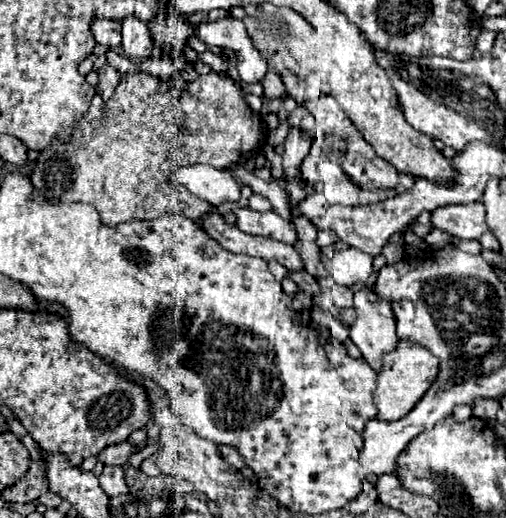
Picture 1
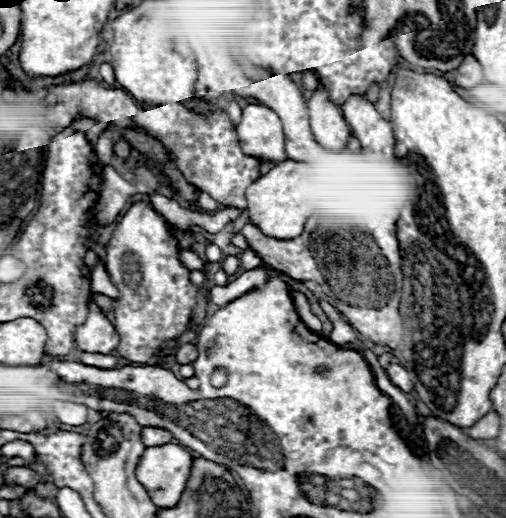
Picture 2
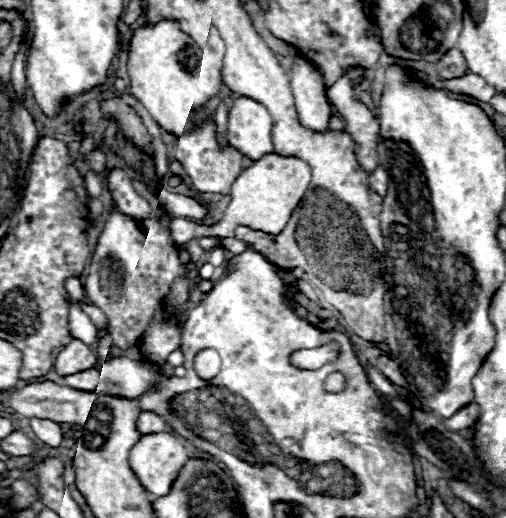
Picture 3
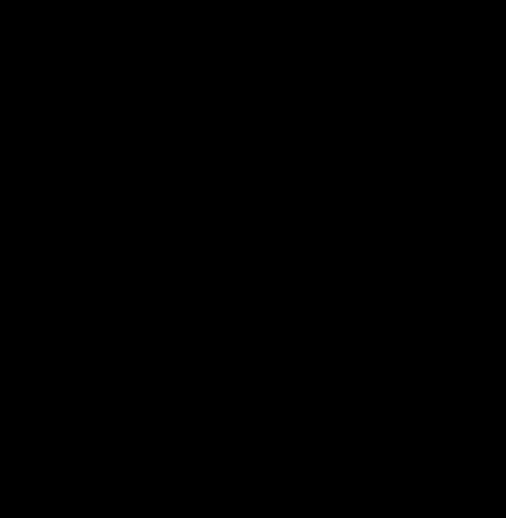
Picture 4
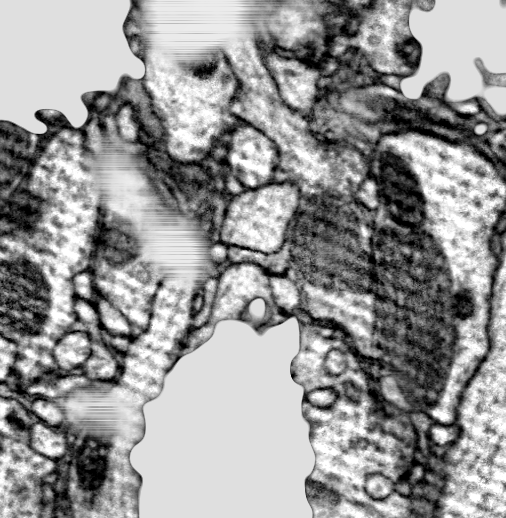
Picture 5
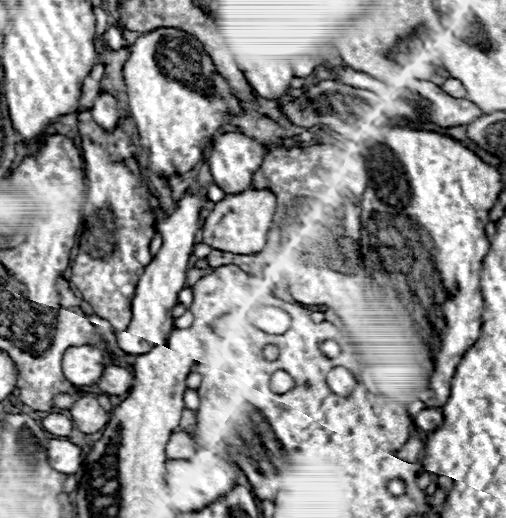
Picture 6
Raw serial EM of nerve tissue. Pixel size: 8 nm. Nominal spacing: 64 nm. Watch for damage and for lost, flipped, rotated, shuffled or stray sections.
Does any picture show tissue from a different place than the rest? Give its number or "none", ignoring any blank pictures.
1

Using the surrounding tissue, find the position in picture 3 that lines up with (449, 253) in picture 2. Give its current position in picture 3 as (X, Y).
(436, 243)

